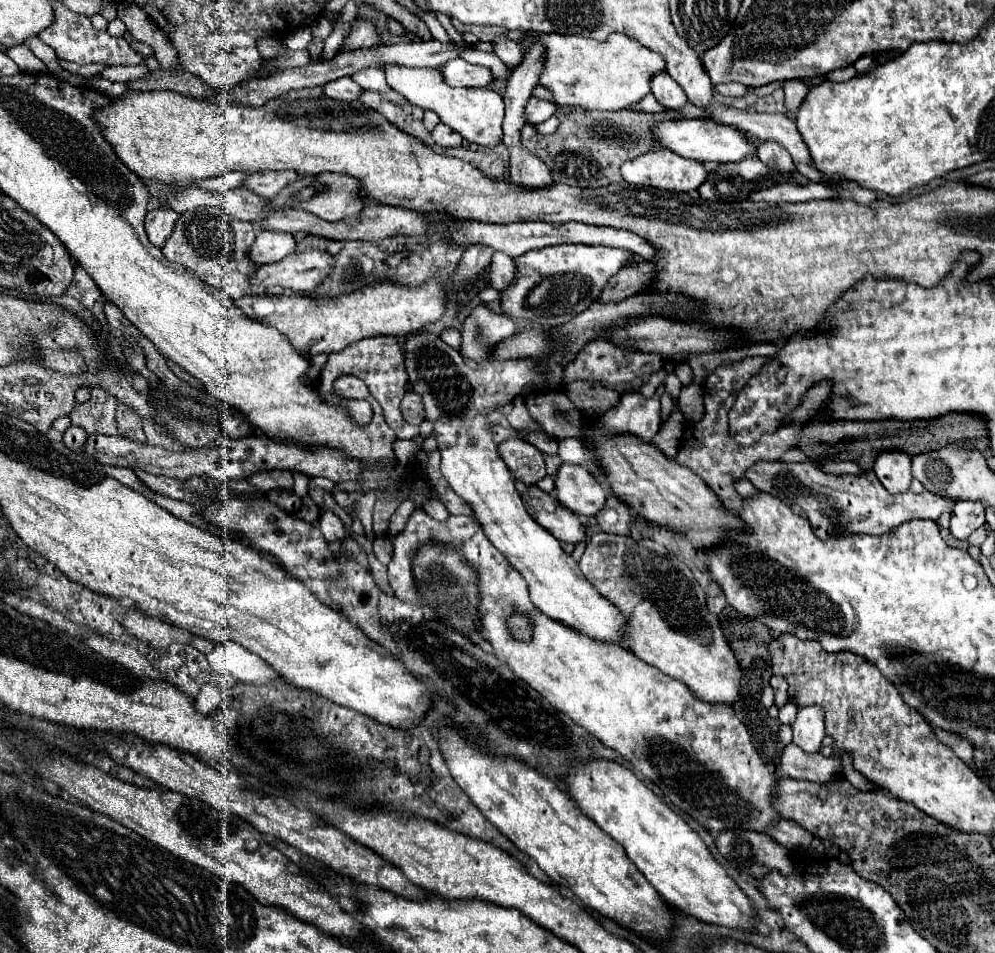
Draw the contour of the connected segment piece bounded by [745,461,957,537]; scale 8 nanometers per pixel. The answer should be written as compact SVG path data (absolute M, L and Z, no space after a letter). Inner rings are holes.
M757 461L747 469L745 477L763 493L771 493L785 501L789 507L799 507L811 521L813 531L819 537L833 533L869 533L881 535L909 519L933 519L937 521L943 511L951 511L957 501L935 493L915 495L911 491L891 495L877 481L875 473L863 475L827 475L811 463L783 463L783 461Z

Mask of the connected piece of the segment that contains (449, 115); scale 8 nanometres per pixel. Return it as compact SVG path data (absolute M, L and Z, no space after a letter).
M397 63L383 65L383 71L387 75L387 81L393 89L403 93L411 105L417 105L421 109L435 111L441 119L441 123L455 129L463 139L469 143L477 143L483 147L493 147L501 141L503 131L503 97L495 89L455 89L447 85L447 81L441 77L439 69L419 69L419 67L405 67Z

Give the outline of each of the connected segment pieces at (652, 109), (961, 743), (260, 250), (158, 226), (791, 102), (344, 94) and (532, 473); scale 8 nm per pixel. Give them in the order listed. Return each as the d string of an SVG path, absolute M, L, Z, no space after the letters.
M647 95L645 99L641 99L635 105L631 105L629 109L631 111L643 111L643 113L659 113L659 111L663 111L663 107L657 105L657 99L653 95Z
M933 729L939 737L941 743L945 743L947 747L951 747L955 751L955 755L969 767L973 767L973 745L969 745L969 741L965 741L963 737L957 737L953 733L945 733L945 731L939 731L939 729Z
M259 231L257 239L251 247L251 259L259 265L281 261L289 253L297 251L297 241L291 233L273 233L273 231Z
M151 209L145 215L145 231L149 241L155 247L163 247L163 243L171 237L175 221L179 219L179 215L175 211L165 211L165 209Z
M787 81L783 89L785 89L785 105L789 105L791 111L797 111L805 101L807 93L811 91L811 85L805 85L803 81Z
M341 77L337 81L331 81L329 85L323 87L323 91L327 97L337 101L357 101L361 99L361 93L363 93L363 89L357 87L357 83L351 81L351 77Z
M523 439L503 441L499 453L513 477L525 485L537 485L547 475L543 453Z

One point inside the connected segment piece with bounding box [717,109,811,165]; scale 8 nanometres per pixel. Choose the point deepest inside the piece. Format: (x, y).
(763, 127)

